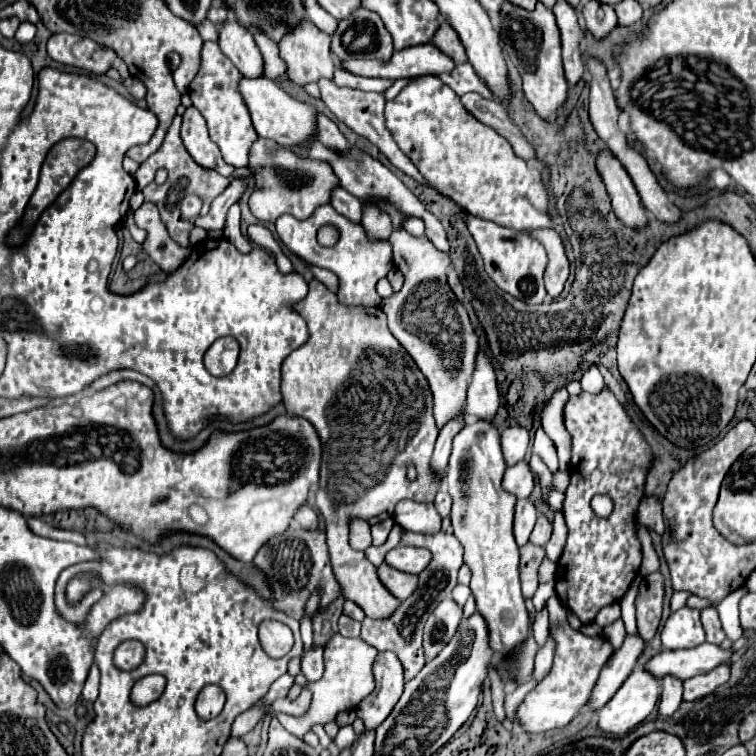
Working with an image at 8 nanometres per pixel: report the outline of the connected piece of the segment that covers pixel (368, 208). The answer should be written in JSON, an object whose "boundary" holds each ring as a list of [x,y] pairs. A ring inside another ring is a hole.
{"boundary":[[[362,205],[362,209],[364,209],[362,225],[366,225],[372,239],[388,239],[392,233],[392,225],[386,213],[382,213],[380,209],[374,209],[374,205]]]}

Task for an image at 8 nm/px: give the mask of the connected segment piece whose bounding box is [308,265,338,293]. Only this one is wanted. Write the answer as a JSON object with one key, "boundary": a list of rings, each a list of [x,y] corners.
{"boundary":[[[308,265],[310,267],[310,271],[314,273],[314,277],[318,279],[318,281],[322,281],[322,283],[326,283],[328,287],[330,287],[330,291],[334,291],[336,293],[336,287],[338,285],[334,285],[334,273],[332,271],[328,271],[328,269],[322,269],[322,267],[316,267],[316,265]]]}

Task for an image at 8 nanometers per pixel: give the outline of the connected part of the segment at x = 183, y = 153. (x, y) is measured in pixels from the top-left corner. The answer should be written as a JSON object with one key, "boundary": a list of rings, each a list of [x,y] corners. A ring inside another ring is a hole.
{"boundary":[[[176,115],[176,117],[174,117],[174,121],[172,121],[172,125],[170,125],[170,129],[168,129],[168,133],[166,133],[166,137],[164,137],[164,143],[160,145],[160,149],[158,149],[158,151],[156,151],[156,153],[154,153],[154,155],[152,155],[152,157],[148,159],[148,161],[144,161],[144,163],[140,165],[140,169],[138,169],[136,173],[134,173],[134,179],[136,179],[136,183],[138,183],[138,189],[140,189],[142,193],[144,193],[144,199],[146,199],[146,201],[152,201],[152,203],[154,203],[154,205],[156,205],[156,207],[160,209],[160,217],[162,217],[164,221],[170,221],[170,227],[174,227],[174,225],[178,223],[178,201],[180,201],[182,197],[186,197],[186,195],[198,195],[198,197],[202,197],[202,201],[204,201],[204,213],[206,213],[206,211],[210,209],[210,203],[212,203],[212,201],[214,201],[214,199],[216,199],[216,197],[218,197],[218,195],[220,195],[220,193],[222,193],[222,191],[226,189],[226,185],[230,183],[230,179],[226,179],[226,177],[222,177],[222,175],[218,175],[218,173],[214,173],[212,169],[206,169],[206,167],[202,167],[202,165],[198,165],[198,163],[196,163],[196,161],[194,161],[194,159],[190,157],[190,153],[188,153],[188,151],[184,149],[184,145],[182,145],[182,139],[180,139],[180,121],[182,121],[182,119],[180,119],[180,115]],[[158,169],[166,169],[166,171],[168,171],[168,179],[166,179],[166,183],[164,183],[164,185],[158,185],[158,187],[154,187],[154,189],[144,189],[146,185],[150,185],[150,183],[154,183],[154,181],[152,181],[152,177],[154,177],[154,173],[156,173]]]}

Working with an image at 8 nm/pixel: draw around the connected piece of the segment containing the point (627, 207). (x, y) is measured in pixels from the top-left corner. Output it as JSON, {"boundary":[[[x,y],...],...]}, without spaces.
{"boundary":[[[602,147],[594,155],[596,169],[606,185],[606,191],[612,201],[614,215],[632,229],[644,229],[648,225],[648,213],[642,207],[642,201],[636,193],[636,187],[628,175],[628,171],[620,165],[618,157],[614,157],[606,147]]]}

